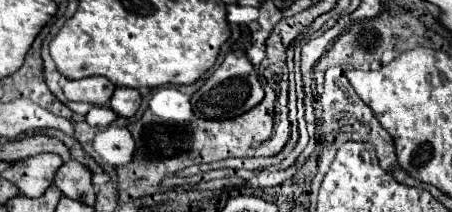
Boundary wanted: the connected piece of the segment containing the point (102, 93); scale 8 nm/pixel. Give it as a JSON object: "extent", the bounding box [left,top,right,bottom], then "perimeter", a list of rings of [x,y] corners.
{"extent":[63,76,115,106],"perimeter":[[[89,76],[81,80],[67,80],[63,92],[69,100],[103,106],[111,100],[115,92],[115,84],[111,84],[105,76]]]}

